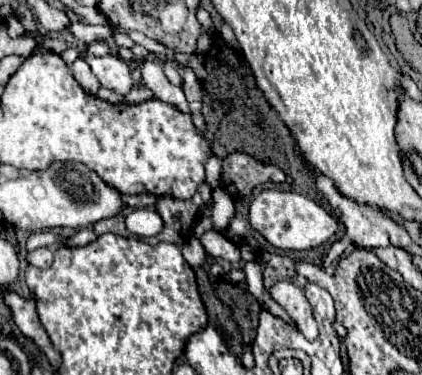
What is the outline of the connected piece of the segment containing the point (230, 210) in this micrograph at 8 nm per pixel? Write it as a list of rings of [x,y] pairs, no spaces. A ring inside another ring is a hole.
[[[223,187],[213,189],[213,215],[211,215],[213,227],[217,231],[225,231],[233,217],[235,217],[233,197]]]

